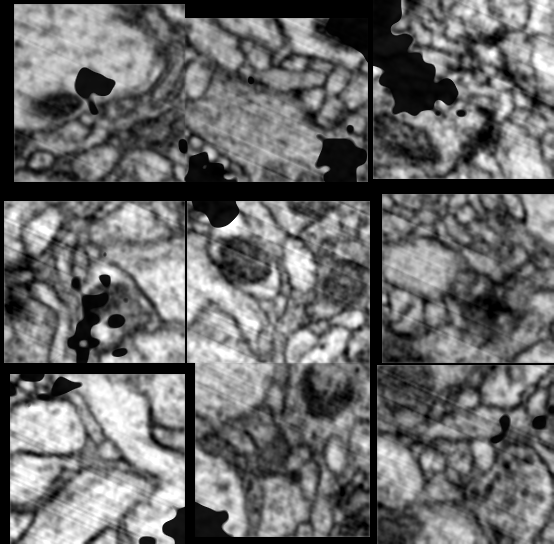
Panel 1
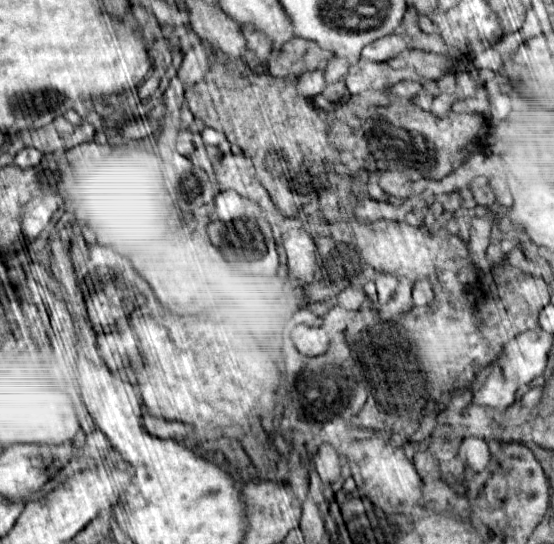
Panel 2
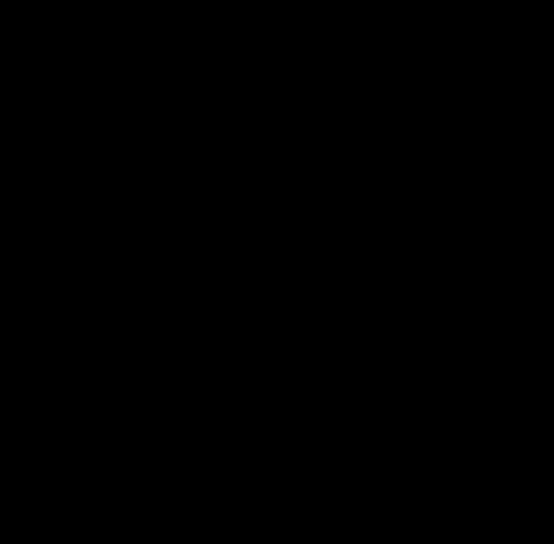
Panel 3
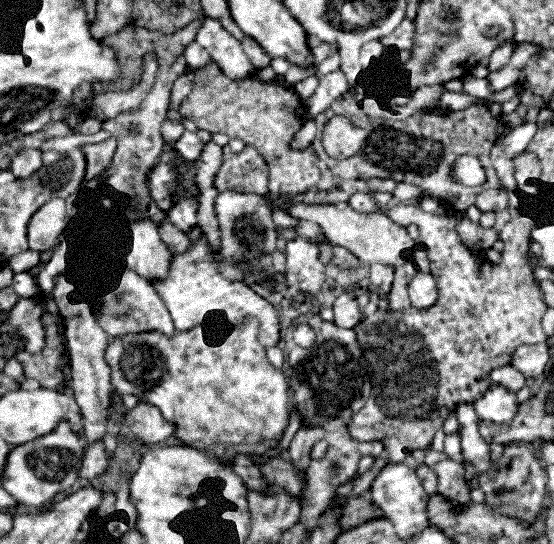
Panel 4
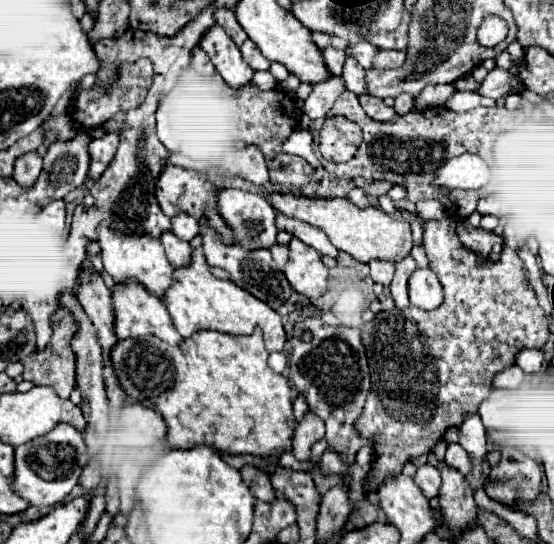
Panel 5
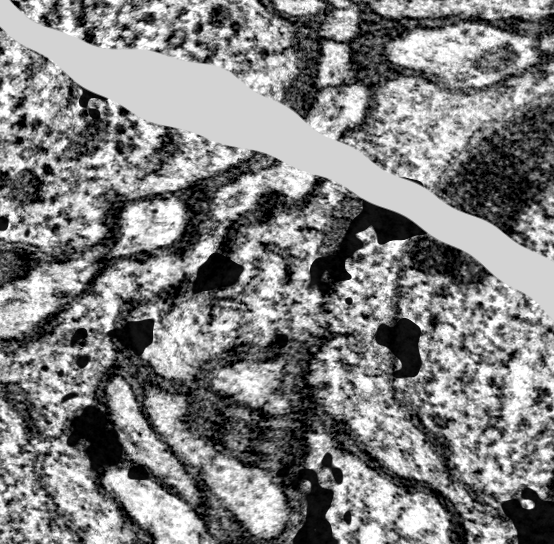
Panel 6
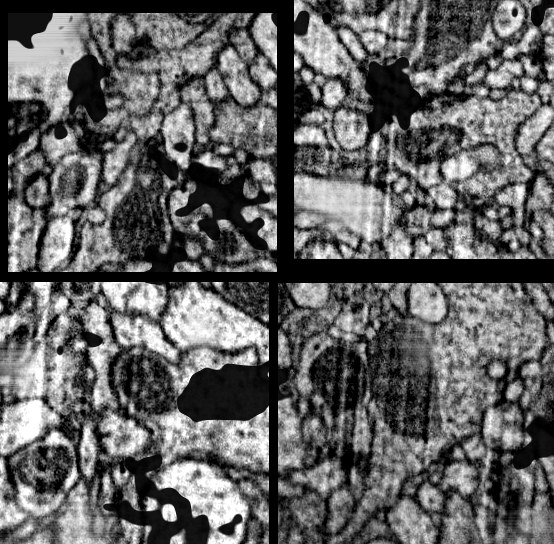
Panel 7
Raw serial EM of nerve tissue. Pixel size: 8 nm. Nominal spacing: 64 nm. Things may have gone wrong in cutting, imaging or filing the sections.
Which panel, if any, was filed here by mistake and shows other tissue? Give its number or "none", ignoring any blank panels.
6

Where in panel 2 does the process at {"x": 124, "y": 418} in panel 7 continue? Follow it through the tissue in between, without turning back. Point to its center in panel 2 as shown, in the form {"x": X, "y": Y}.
{"x": 169, "y": 430}

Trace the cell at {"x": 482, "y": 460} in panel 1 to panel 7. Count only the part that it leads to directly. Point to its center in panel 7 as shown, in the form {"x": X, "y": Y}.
{"x": 475, "y": 449}

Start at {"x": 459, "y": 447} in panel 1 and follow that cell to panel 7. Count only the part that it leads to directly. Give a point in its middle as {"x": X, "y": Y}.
{"x": 459, "y": 542}

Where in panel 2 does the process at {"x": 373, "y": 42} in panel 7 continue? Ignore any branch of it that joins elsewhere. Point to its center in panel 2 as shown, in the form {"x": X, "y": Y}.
{"x": 385, "y": 50}

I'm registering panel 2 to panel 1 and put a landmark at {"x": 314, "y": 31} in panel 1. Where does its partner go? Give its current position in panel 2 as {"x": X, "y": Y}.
{"x": 316, "y": 14}

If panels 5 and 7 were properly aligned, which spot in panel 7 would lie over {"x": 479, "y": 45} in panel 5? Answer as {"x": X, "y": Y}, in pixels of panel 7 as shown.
{"x": 495, "y": 31}

